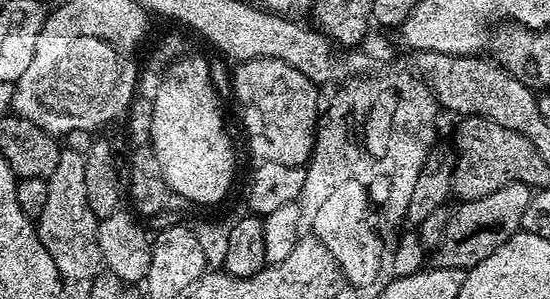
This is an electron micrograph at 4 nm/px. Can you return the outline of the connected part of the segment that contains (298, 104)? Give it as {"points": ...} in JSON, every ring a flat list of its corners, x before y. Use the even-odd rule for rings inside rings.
{"points":[[254,58,253,61,241,61,235,66,236,78,233,79,232,85,236,88,236,101,240,104,240,113,244,116,244,129,248,132,248,149,256,156,257,162,269,161,270,163,286,163,287,165,307,166,308,158,312,155,312,146,316,143,316,130,318,128,318,113,316,117,316,104,319,103,320,97,316,94,318,85,310,78,298,71,294,66,287,65,284,61,274,58]]}

